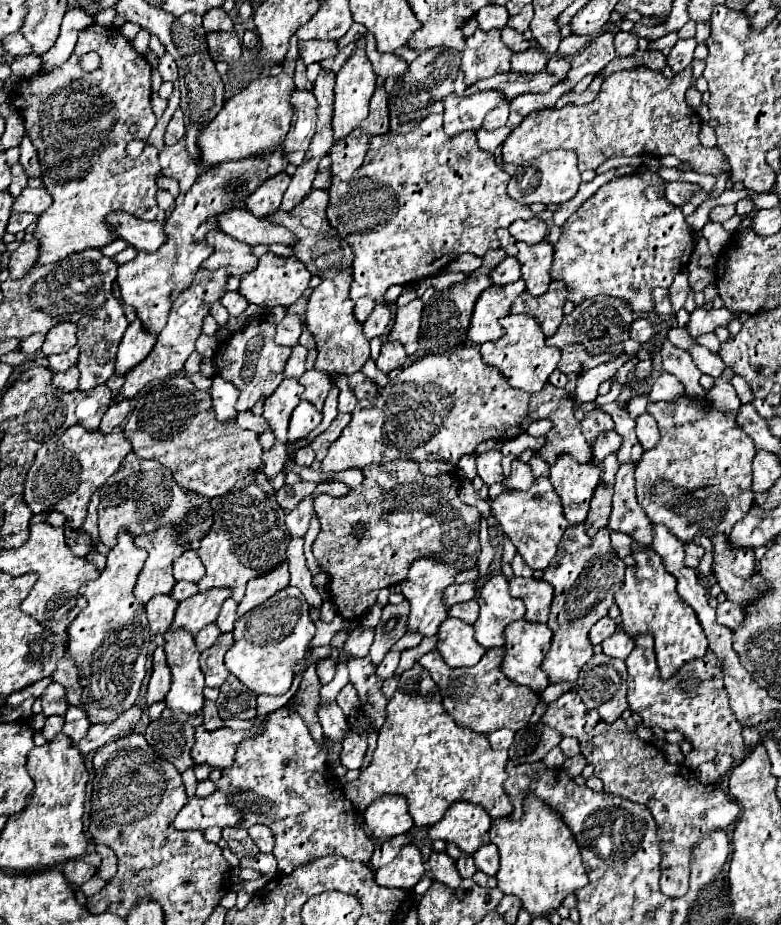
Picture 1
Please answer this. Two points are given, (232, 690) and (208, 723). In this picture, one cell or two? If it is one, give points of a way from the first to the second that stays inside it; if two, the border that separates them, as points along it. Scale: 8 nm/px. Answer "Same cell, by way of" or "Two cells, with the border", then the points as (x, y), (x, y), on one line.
Two cells, with the border (215, 702), (219, 717), (221, 717), (222, 720), (224, 720)

